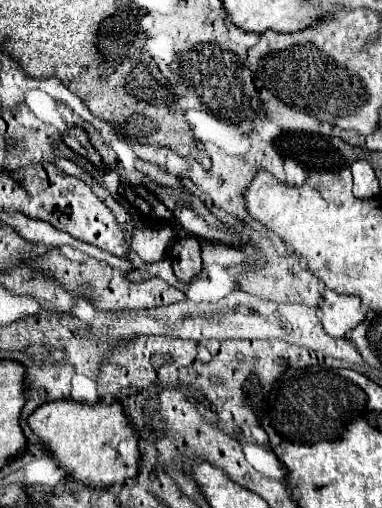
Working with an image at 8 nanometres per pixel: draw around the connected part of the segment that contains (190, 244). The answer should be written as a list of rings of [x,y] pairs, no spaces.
[[[180,237],[172,245],[170,261],[176,277],[184,283],[188,283],[194,275],[200,273],[200,243],[196,237]]]

